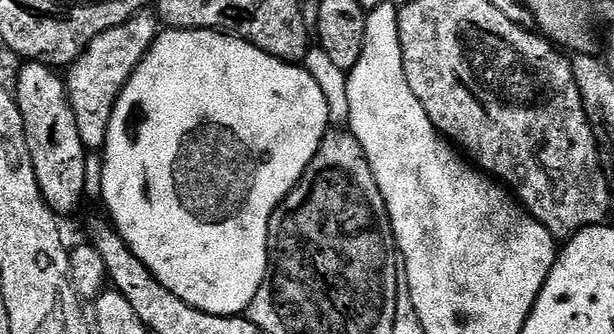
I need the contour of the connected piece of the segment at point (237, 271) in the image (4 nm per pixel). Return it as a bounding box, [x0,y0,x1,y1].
[102,28,329,316]

